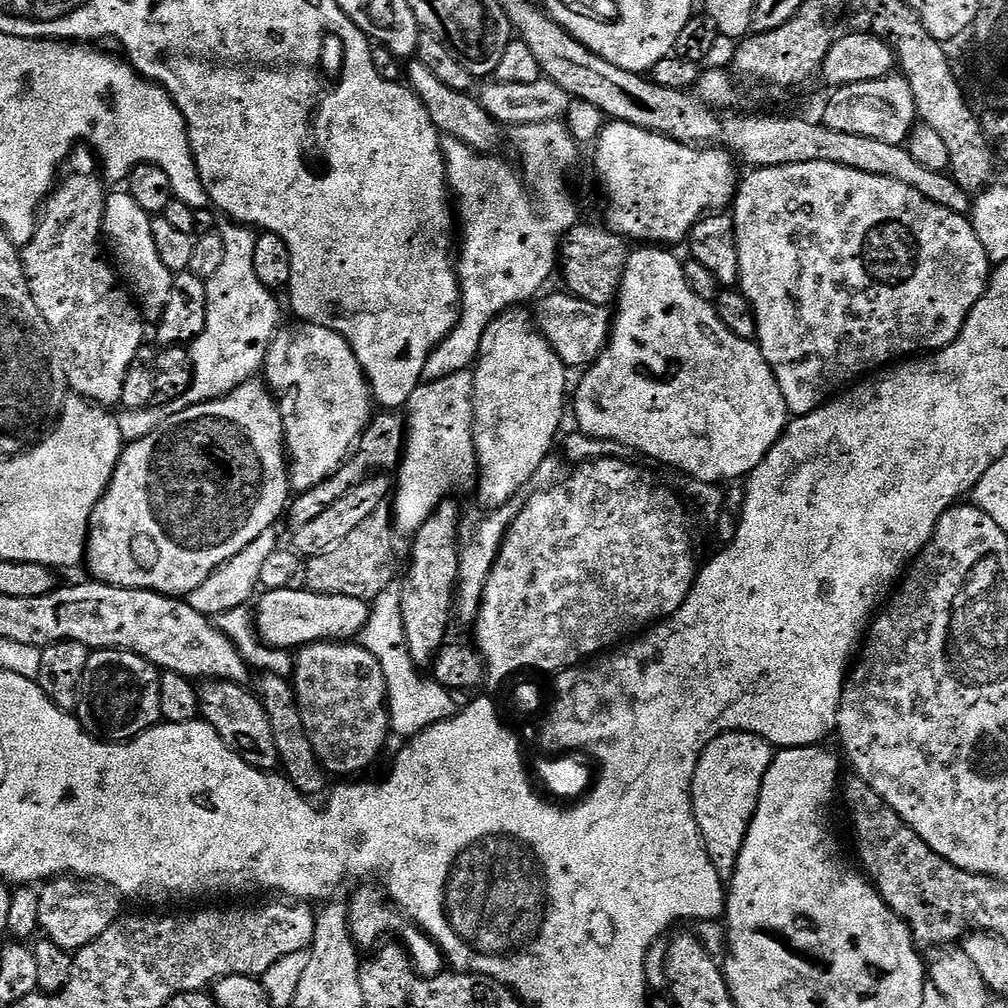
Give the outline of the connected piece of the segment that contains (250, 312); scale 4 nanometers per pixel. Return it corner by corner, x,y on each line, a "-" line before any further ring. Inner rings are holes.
247,226
235,229
237,232
225,235
226,262
218,269
218,274
207,277
208,318
206,330
192,341
190,351
194,358
194,382
182,398
174,402
161,404
140,410
124,410
118,419
122,438
125,442
146,438
162,422
190,406
210,402
230,394
238,386
253,379
263,369
264,359
272,345
272,339
282,327
280,304
276,301
277,293
267,288
254,270
254,246
257,233
-
257,372
257,373
256,373

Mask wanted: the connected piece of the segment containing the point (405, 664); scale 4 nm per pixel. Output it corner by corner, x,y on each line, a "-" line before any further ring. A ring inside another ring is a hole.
395,587
386,589
383,594
371,601
368,621
358,637
360,647
370,650
382,666
388,691
388,723
391,731
403,738
417,736
430,726
446,722
458,711
457,698
439,682
429,678
410,658
410,650
404,637
402,620
402,598

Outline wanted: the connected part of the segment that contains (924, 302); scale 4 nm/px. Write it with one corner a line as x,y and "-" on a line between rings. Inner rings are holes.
815,160
773,168
757,168
749,173
745,180
743,177
739,181
734,207
730,212
732,221
736,223
736,241
740,259
738,288
746,294
746,298
750,298
754,306
758,322
755,343
760,345
760,353
766,358
778,382
778,390
782,390
782,398
786,398
786,406
793,417
805,416
816,408
821,408
853,382
893,362
900,362
917,354
939,352
941,348
950,346
956,341
970,310
974,310
974,306
988,289
990,279
986,250
982,250
982,242
978,242
978,234
968,216
960,216
956,212
946,210
941,204
934,203
918,190
894,178
868,174
834,162

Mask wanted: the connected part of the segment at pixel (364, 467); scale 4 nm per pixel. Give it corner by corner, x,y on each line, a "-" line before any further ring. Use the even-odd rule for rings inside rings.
384,410
373,415
372,423
368,425
368,431
360,437
360,443
355,449
354,455
333,476
326,478
324,484
312,488
308,492
299,493
286,509
286,520
292,523
293,529
314,522
314,518
319,518
323,512
330,510
330,506
334,506
334,502
338,502
338,498
342,498
342,494
346,494
354,486
358,486
361,482
367,480
370,474
377,470
388,470
384,468
399,469
404,458
405,447
405,417
392,410

